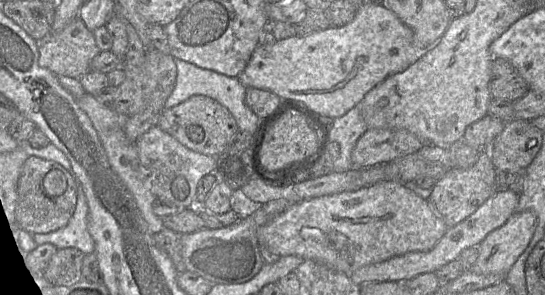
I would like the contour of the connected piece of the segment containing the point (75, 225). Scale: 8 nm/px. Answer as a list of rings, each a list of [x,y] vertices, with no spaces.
[[[79,184],[76,208],[68,224],[56,231],[34,234],[37,240],[50,242],[58,249],[74,247],[83,254],[91,253],[95,250],[95,242],[88,231],[87,219],[87,199]]]

